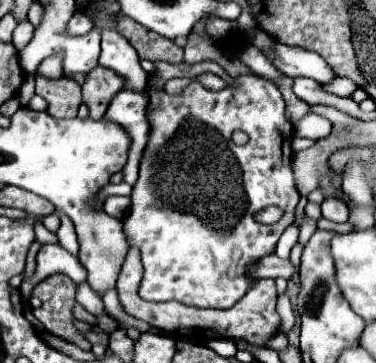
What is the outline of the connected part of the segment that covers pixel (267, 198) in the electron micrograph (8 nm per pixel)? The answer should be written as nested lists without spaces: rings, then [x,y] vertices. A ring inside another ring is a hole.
[[[201,61],[201,63],[195,63],[195,65],[187,65],[187,63],[179,63],[179,65],[171,65],[171,63],[155,63],[157,65],[157,71],[155,75],[149,77],[149,123],[151,123],[151,135],[149,135],[149,143],[145,147],[145,153],[143,153],[143,159],[141,159],[141,167],[139,167],[139,181],[135,183],[133,187],[133,193],[131,193],[131,209],[129,209],[129,215],[127,219],[123,221],[123,229],[125,229],[125,235],[127,235],[127,241],[129,245],[137,245],[139,251],[141,251],[141,259],[143,259],[143,267],[145,267],[145,275],[143,275],[143,281],[141,281],[141,287],[139,287],[139,295],[145,299],[145,301],[171,301],[171,299],[177,299],[181,303],[187,303],[187,305],[195,305],[195,307],[215,307],[215,309],[229,309],[233,307],[247,291],[249,287],[253,287],[255,279],[251,279],[247,275],[249,267],[255,265],[259,259],[263,259],[265,255],[271,255],[275,251],[275,245],[277,245],[277,239],[279,235],[283,233],[283,229],[287,225],[291,225],[295,221],[295,207],[297,207],[297,201],[299,201],[299,193],[295,189],[295,179],[293,179],[293,169],[291,169],[291,157],[293,157],[293,151],[291,151],[291,139],[293,139],[293,125],[285,119],[285,101],[281,97],[281,91],[267,79],[261,79],[257,75],[241,75],[239,77],[239,87],[235,87],[233,79],[227,75],[227,71],[215,63],[215,61]],[[187,71],[205,71],[205,73],[215,73],[219,75],[227,87],[221,89],[221,91],[211,91],[211,89],[205,89],[195,77],[191,77]],[[173,77],[191,77],[191,83],[179,93],[179,95],[169,95],[163,87],[169,79]],[[233,131],[245,131],[249,135],[249,143],[243,145],[243,147],[237,147],[233,141],[231,141],[231,135]],[[267,205],[277,205],[281,211],[283,211],[283,217],[275,223],[275,225],[259,225],[253,221],[253,213],[267,207]]]

